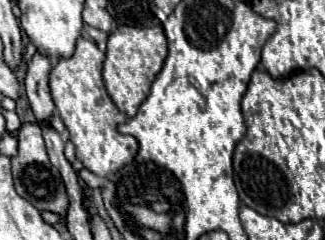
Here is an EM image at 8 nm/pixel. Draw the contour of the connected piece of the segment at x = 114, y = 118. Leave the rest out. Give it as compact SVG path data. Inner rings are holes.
M79 38L77 48L69 58L61 58L57 66L51 68L49 86L55 108L71 134L71 142L75 144L75 154L83 162L87 170L97 176L107 176L117 172L121 166L131 162L137 154L137 140L133 136L125 136L117 132L117 126L127 120L125 114L117 110L113 100L109 98L101 70L103 70L105 54L97 48L97 44L89 38Z

